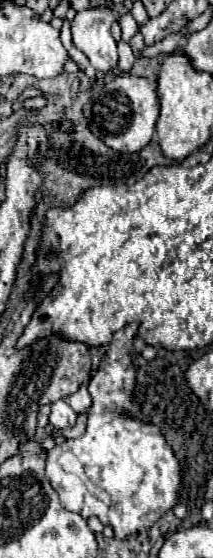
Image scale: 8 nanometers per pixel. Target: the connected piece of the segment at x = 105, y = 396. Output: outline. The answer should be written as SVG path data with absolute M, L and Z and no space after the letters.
M129 323L117 331L111 345L105 347L99 371L89 383L93 405L89 409L85 435L55 445L45 461L45 473L61 505L79 513L83 519L99 517L103 525L113 527L119 539L149 529L165 511L173 509L181 487L179 461L161 431L149 419L139 423L123 415L123 411L135 411L131 401L135 385L135 367L131 361L135 335L137 323Z

